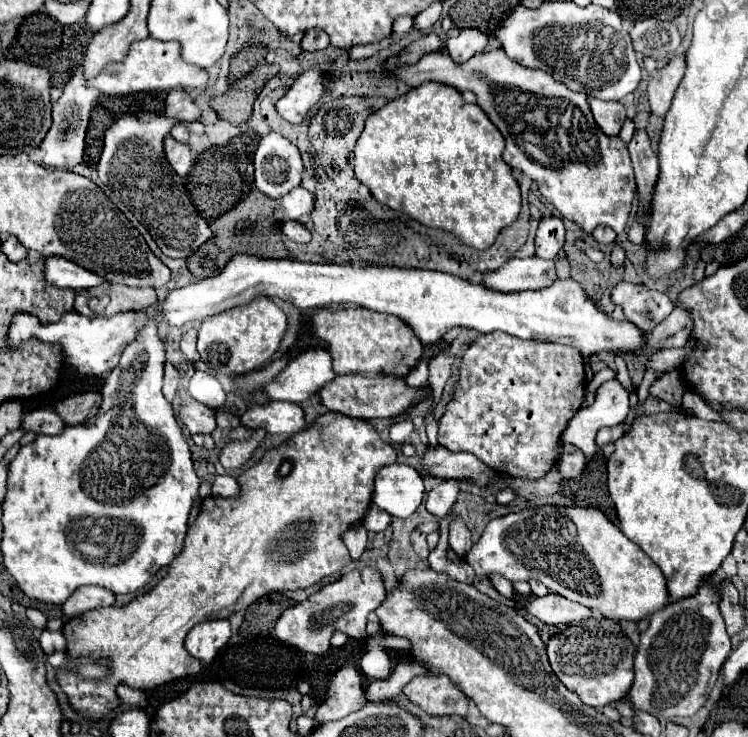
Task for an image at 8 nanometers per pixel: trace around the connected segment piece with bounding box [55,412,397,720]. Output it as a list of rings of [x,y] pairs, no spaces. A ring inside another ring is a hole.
[[[334,412],[317,416],[309,430],[303,430],[301,434],[295,434],[283,442],[279,448],[265,452],[255,466],[239,474],[237,482],[241,486],[241,498],[209,496],[203,500],[201,514],[189,526],[183,552],[169,564],[167,578],[163,578],[153,590],[141,594],[121,608],[97,608],[63,624],[61,632],[67,638],[69,658],[93,656],[109,662],[107,676],[99,680],[81,678],[77,672],[69,670],[69,666],[61,666],[61,670],[57,670],[55,680],[67,694],[71,708],[83,714],[87,720],[101,720],[107,712],[121,704],[115,694],[115,686],[119,684],[155,690],[167,682],[199,674],[201,662],[191,658],[183,648],[185,636],[195,624],[229,618],[233,612],[251,606],[257,598],[269,592],[307,588],[321,582],[325,576],[343,570],[351,558],[341,536],[351,526],[361,524],[361,518],[371,504],[373,478],[377,470],[393,464],[395,460],[395,448],[381,438],[373,424]],[[283,460],[289,460],[293,466],[289,476],[277,474]]]

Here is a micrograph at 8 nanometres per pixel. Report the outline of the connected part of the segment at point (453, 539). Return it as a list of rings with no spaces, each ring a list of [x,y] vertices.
[[[459,516],[453,518],[453,522],[451,522],[451,528],[449,528],[449,544],[451,544],[451,548],[453,548],[461,558],[465,558],[467,550],[473,546],[473,542],[471,542],[471,532],[469,532],[469,528],[463,524],[463,520],[461,520]]]

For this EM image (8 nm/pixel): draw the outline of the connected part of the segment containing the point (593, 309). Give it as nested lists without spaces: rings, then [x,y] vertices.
[[[237,254],[231,258],[231,262],[223,268],[219,276],[205,278],[199,282],[193,282],[189,286],[177,288],[169,294],[167,302],[163,304],[165,318],[171,326],[183,326],[193,320],[205,320],[207,316],[219,314],[223,310],[241,306],[251,302],[257,296],[269,296],[269,298],[281,298],[285,302],[291,302],[299,310],[315,310],[315,308],[327,308],[333,304],[355,304],[363,306],[375,312],[385,312],[393,314],[401,320],[405,320],[417,334],[417,338],[423,344],[435,344],[447,330],[461,326],[461,328],[473,328],[477,332],[495,332],[501,330],[505,334],[511,334],[521,340],[541,340],[541,342],[557,342],[557,344],[569,344],[577,346],[583,358],[589,358],[591,354],[599,352],[633,352],[633,350],[643,350],[647,348],[647,332],[637,328],[629,320],[613,320],[607,316],[603,310],[597,308],[595,302],[587,298],[583,288],[567,278],[567,280],[557,280],[549,288],[541,288],[535,292],[517,292],[517,294],[505,294],[497,290],[489,290],[483,284],[471,284],[469,280],[437,272],[437,270],[427,270],[427,268],[399,268],[399,266],[339,266],[331,262],[297,262],[297,260],[263,260],[255,256],[245,256]]]

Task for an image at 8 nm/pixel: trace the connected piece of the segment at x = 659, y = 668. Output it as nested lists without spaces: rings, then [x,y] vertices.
[[[717,576],[713,582],[701,586],[699,594],[671,602],[651,616],[649,628],[641,632],[641,642],[635,656],[635,682],[627,696],[635,710],[649,712],[655,718],[691,718],[705,704],[719,678],[719,670],[731,652],[731,640],[725,632],[725,622],[717,606],[717,602],[721,602],[721,594],[713,588],[719,584],[721,578]]]

